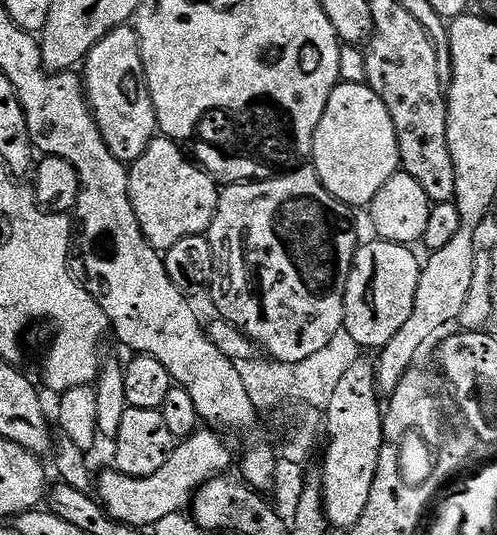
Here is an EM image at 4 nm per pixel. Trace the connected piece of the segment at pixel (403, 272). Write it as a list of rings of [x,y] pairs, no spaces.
[[[372,239],[358,244],[345,288],[344,329],[362,350],[379,351],[411,319],[415,291],[419,291],[422,262],[407,245]]]

